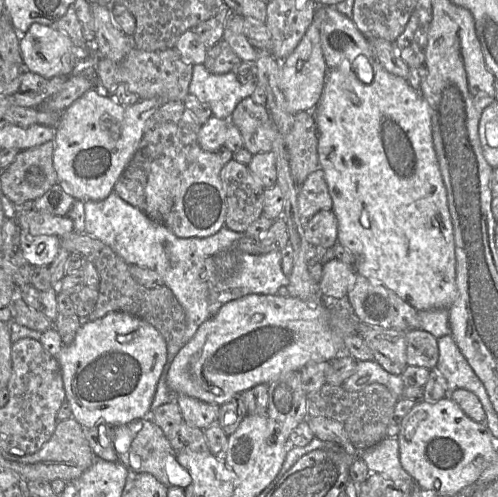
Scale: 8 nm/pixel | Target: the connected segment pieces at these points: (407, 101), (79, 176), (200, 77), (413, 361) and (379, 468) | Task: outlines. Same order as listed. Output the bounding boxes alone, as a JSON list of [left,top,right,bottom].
[[310,59,457,311],[53,84,165,200],[189,64,255,121],[406,330,439,369],[357,437,412,481]]

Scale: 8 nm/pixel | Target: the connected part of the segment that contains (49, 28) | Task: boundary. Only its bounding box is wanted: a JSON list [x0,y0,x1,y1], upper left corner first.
[19,23,78,78]

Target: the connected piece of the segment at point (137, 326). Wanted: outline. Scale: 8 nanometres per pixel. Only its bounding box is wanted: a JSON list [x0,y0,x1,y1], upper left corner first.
[57,312,167,428]

